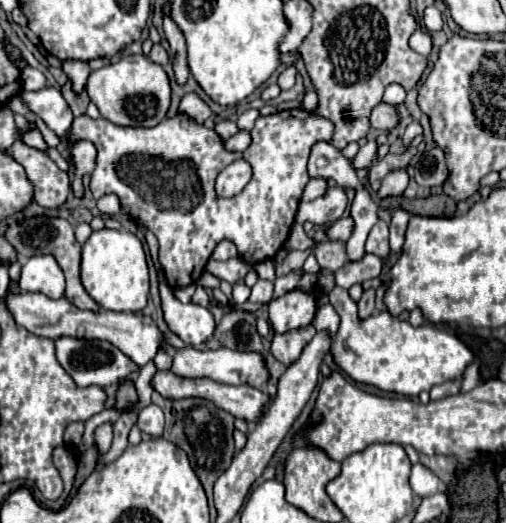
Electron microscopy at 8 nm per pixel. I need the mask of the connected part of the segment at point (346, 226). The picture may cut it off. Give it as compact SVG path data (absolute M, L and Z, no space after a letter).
M346 214L346 216L342 216L340 220L336 220L328 228L328 238L330 240L344 240L346 242L352 236L352 232L354 232L354 220L352 220L350 214Z

